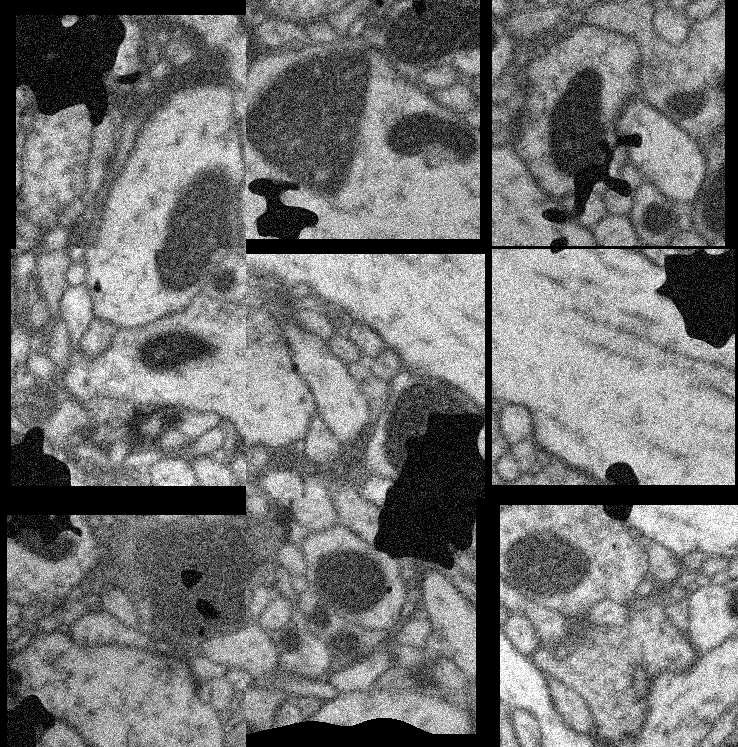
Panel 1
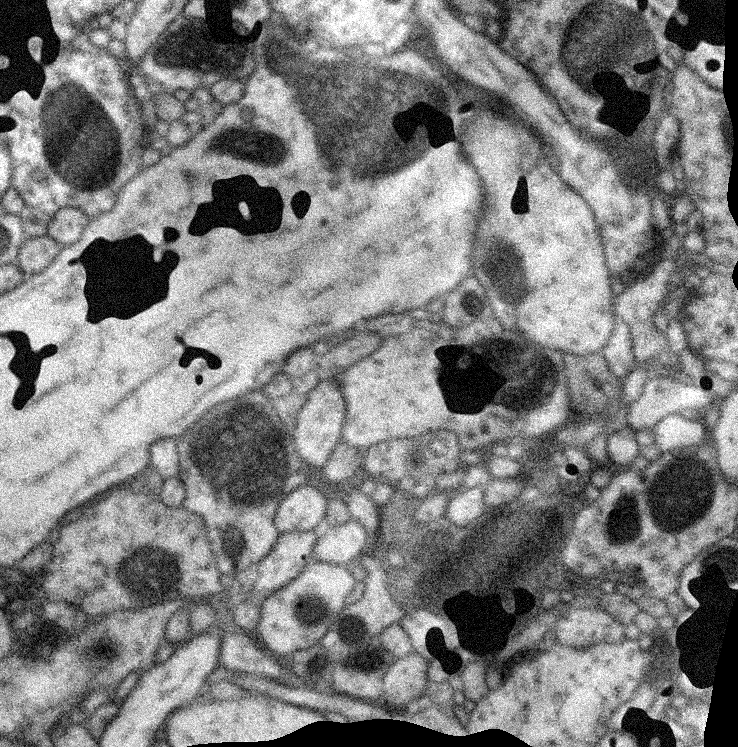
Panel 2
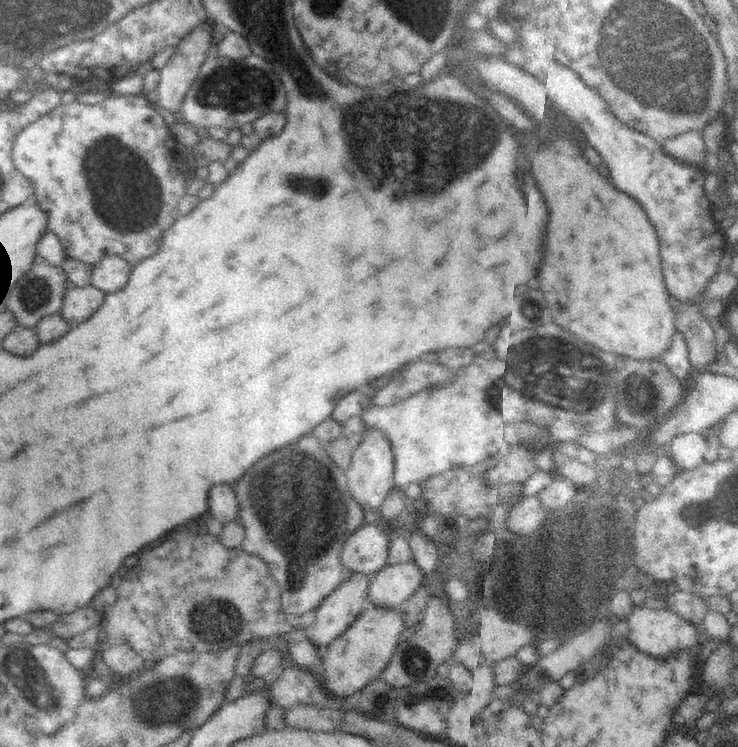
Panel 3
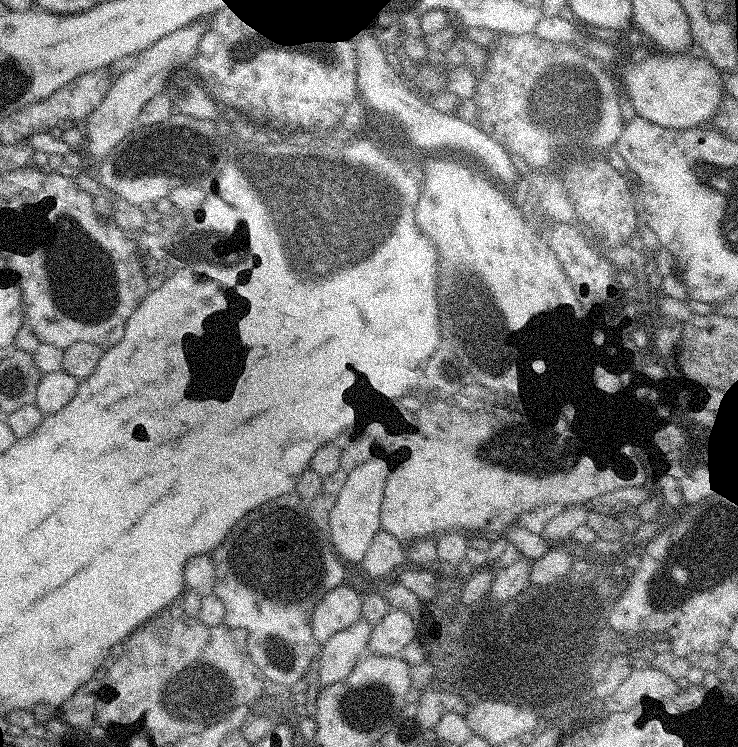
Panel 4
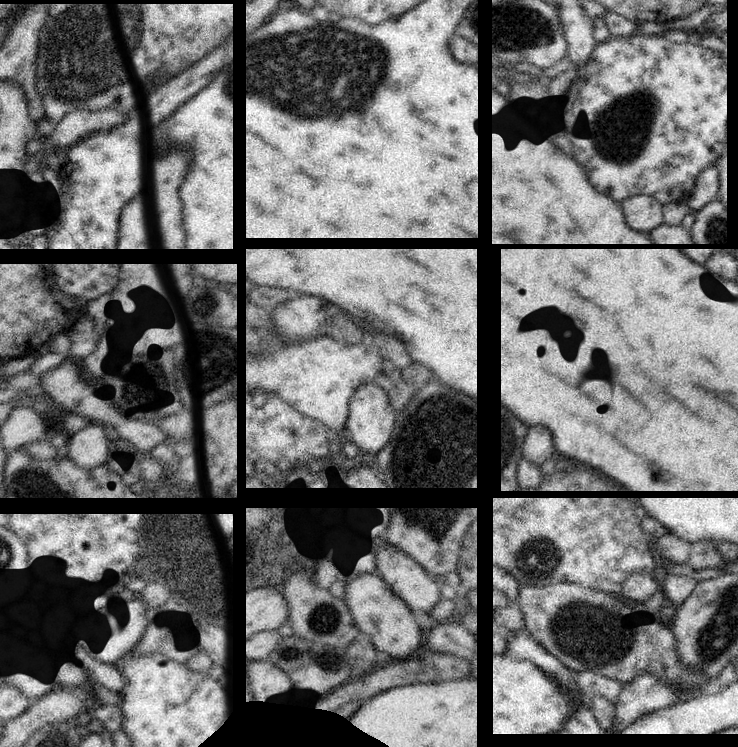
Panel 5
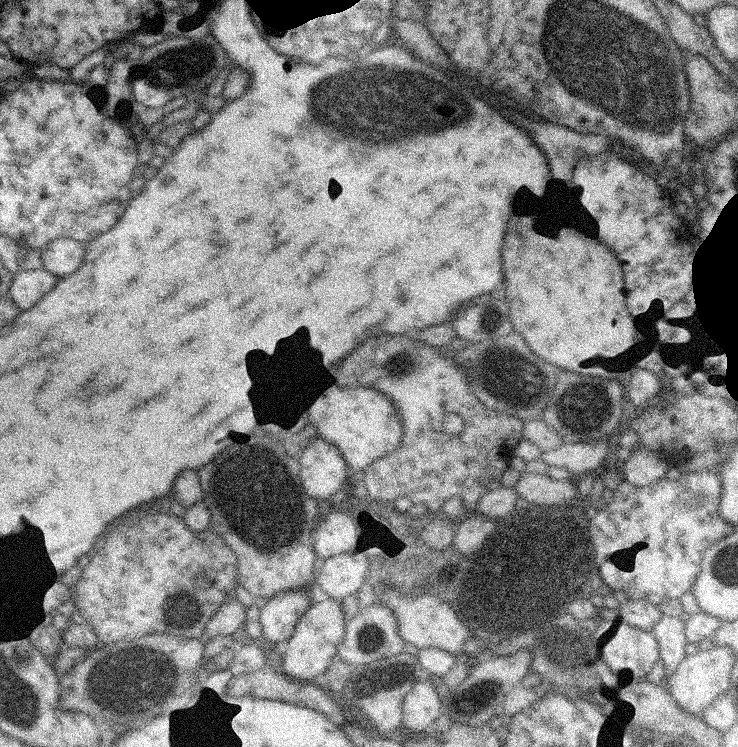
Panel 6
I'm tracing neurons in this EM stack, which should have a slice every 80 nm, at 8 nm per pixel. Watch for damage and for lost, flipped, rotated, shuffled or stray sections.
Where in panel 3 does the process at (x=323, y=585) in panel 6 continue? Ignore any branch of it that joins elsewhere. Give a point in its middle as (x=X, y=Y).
(x=395, y=585)

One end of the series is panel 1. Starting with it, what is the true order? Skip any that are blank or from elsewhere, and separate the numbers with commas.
1, 4, 2, 3, 5, 6

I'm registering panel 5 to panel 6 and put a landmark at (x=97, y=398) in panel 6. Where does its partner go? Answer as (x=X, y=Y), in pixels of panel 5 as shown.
(x=630, y=354)

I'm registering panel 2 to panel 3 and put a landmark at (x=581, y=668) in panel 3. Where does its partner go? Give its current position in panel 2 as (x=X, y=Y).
(x=511, y=668)

